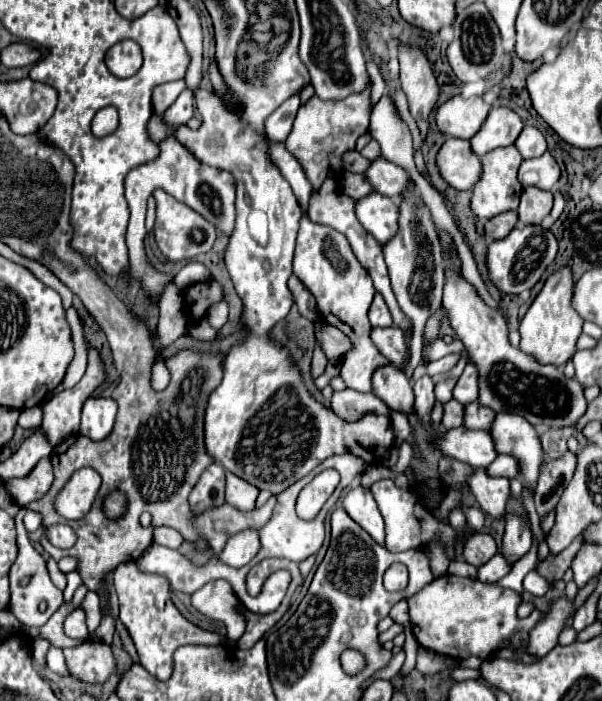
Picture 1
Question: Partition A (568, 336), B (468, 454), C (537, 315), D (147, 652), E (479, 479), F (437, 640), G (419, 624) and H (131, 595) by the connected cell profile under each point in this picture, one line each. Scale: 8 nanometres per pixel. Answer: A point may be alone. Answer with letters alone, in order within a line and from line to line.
A C
B
D H
E
F G

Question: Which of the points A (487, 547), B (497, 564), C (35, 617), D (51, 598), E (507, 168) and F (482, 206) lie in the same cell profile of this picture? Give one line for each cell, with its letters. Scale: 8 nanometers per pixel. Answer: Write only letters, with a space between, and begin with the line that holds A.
A
B
C D
E F

